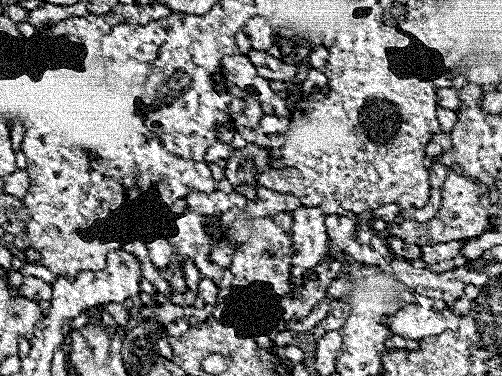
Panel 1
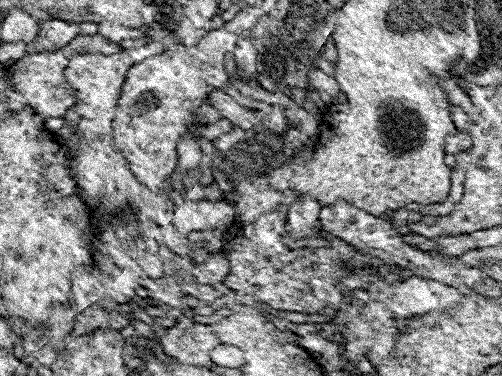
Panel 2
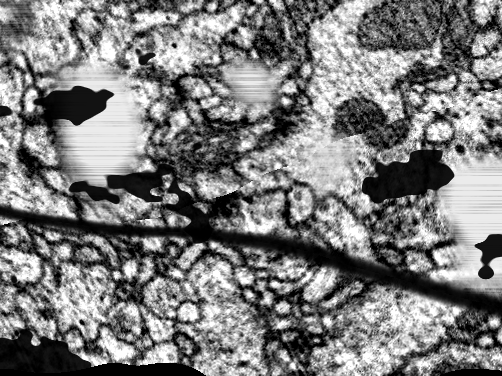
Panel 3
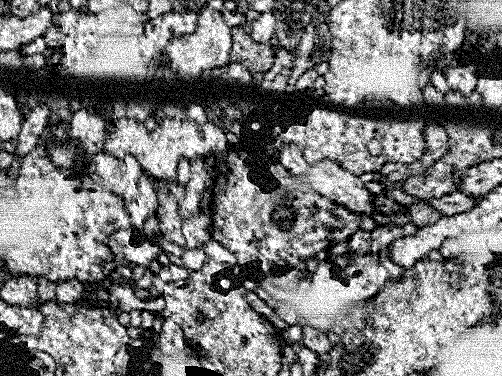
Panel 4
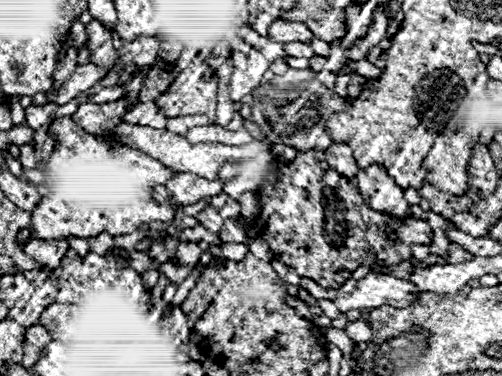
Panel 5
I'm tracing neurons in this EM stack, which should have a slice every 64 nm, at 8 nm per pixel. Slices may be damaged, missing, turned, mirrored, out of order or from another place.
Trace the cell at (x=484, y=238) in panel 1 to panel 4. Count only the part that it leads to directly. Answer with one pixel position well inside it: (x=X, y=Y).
(x=451, y=204)

